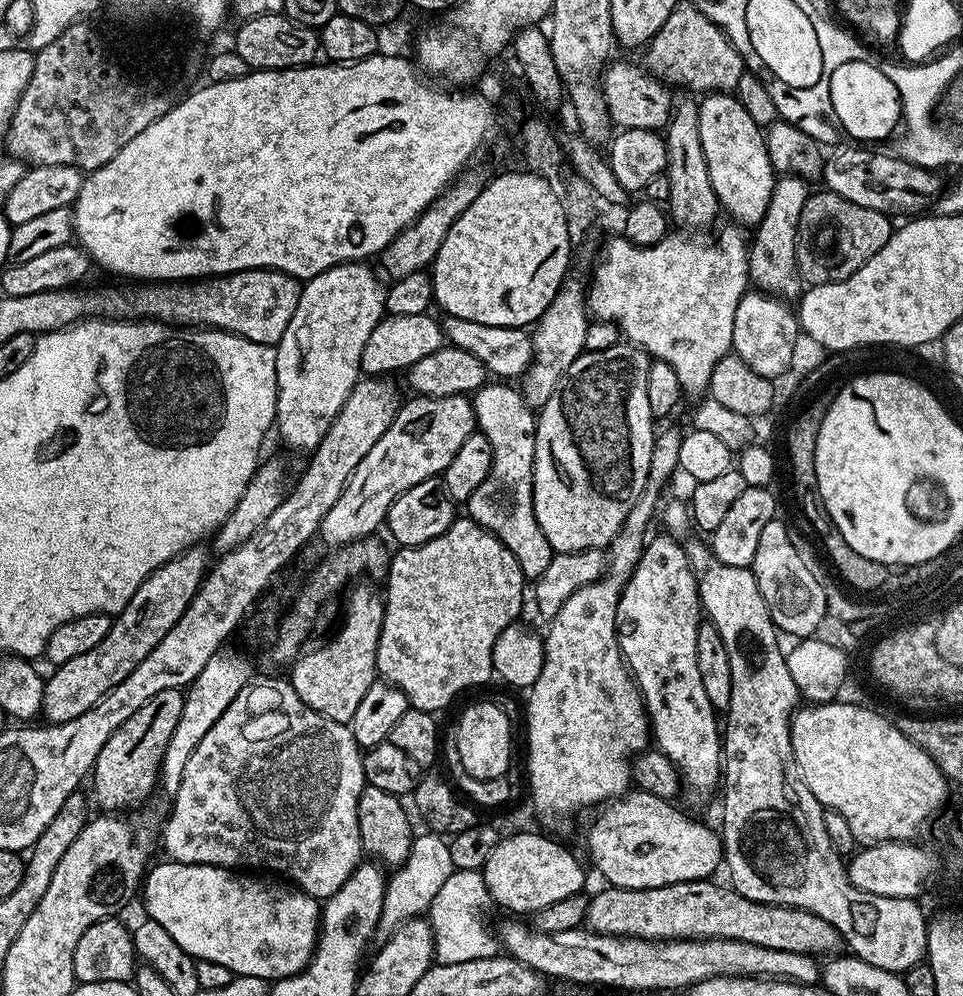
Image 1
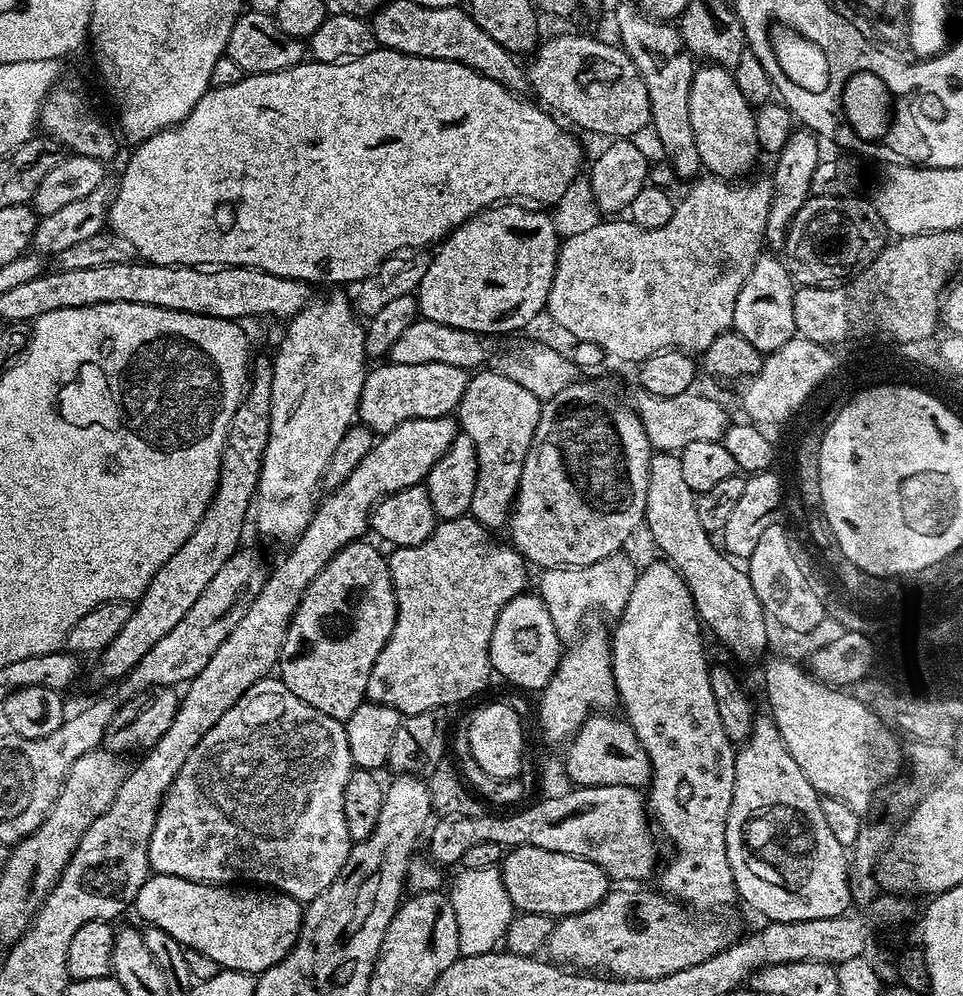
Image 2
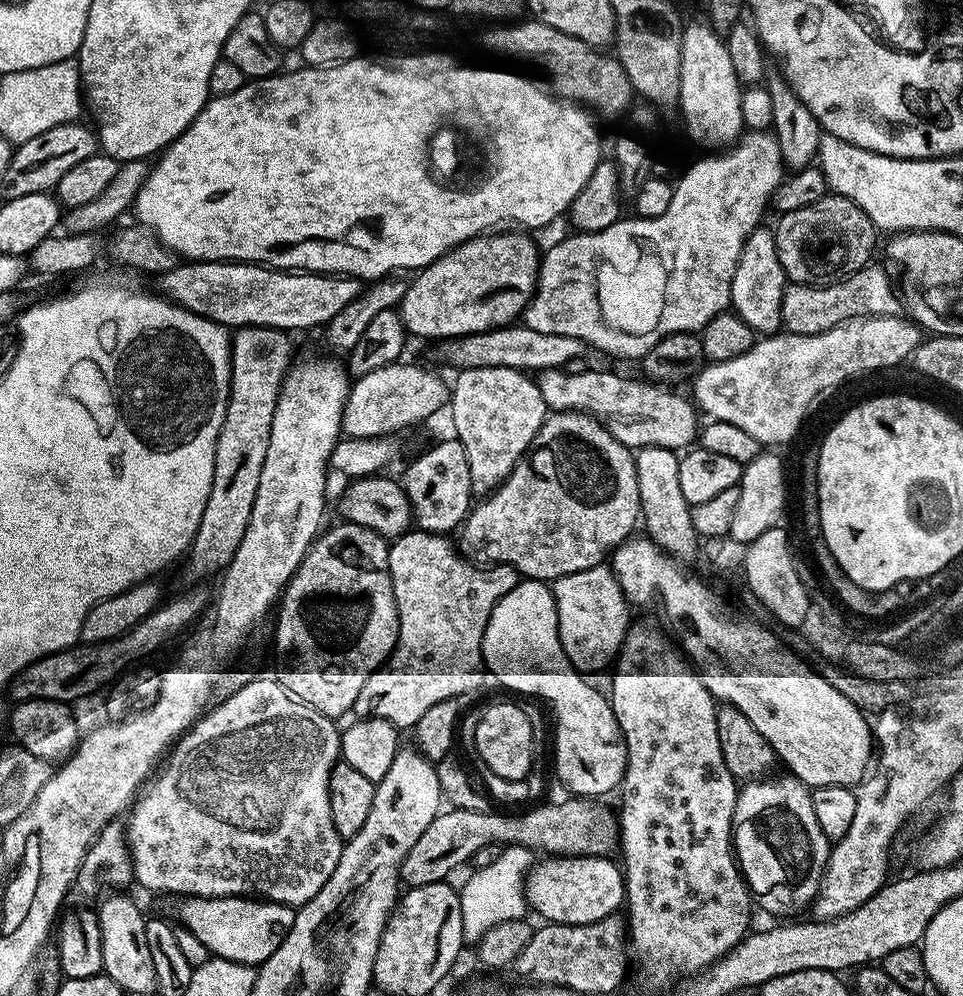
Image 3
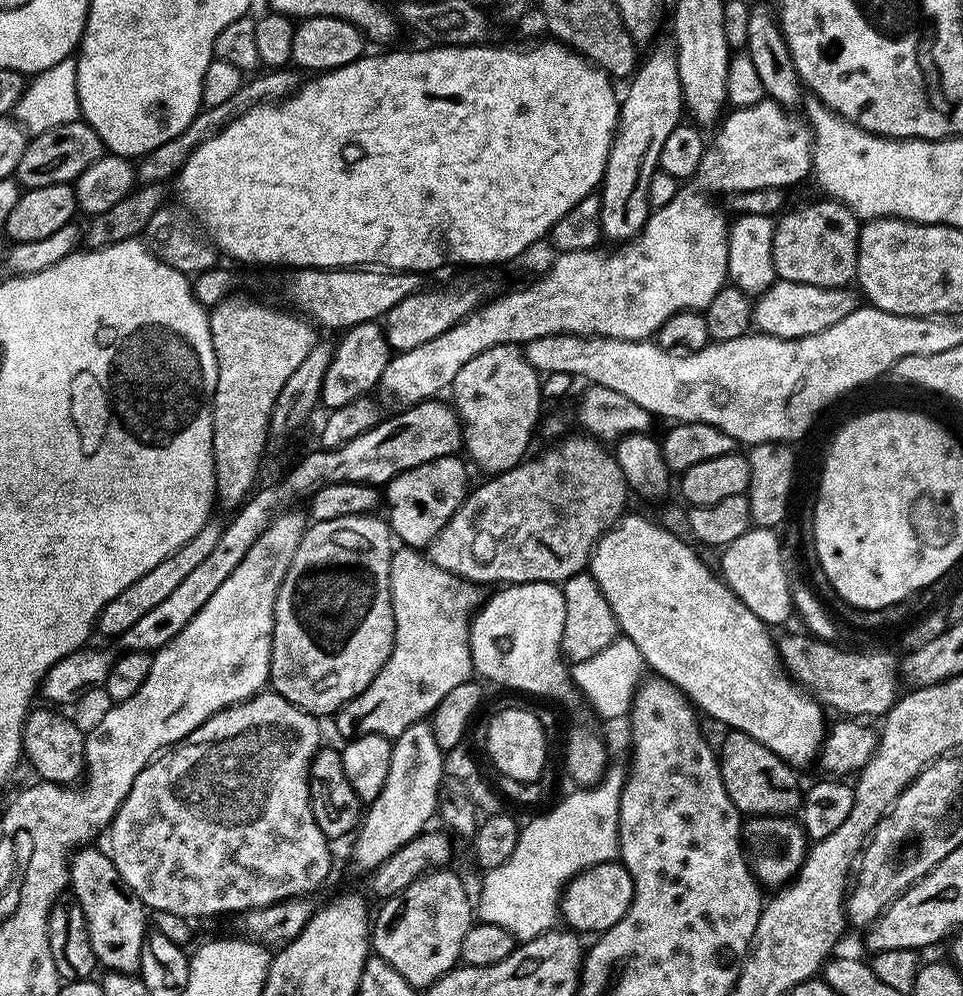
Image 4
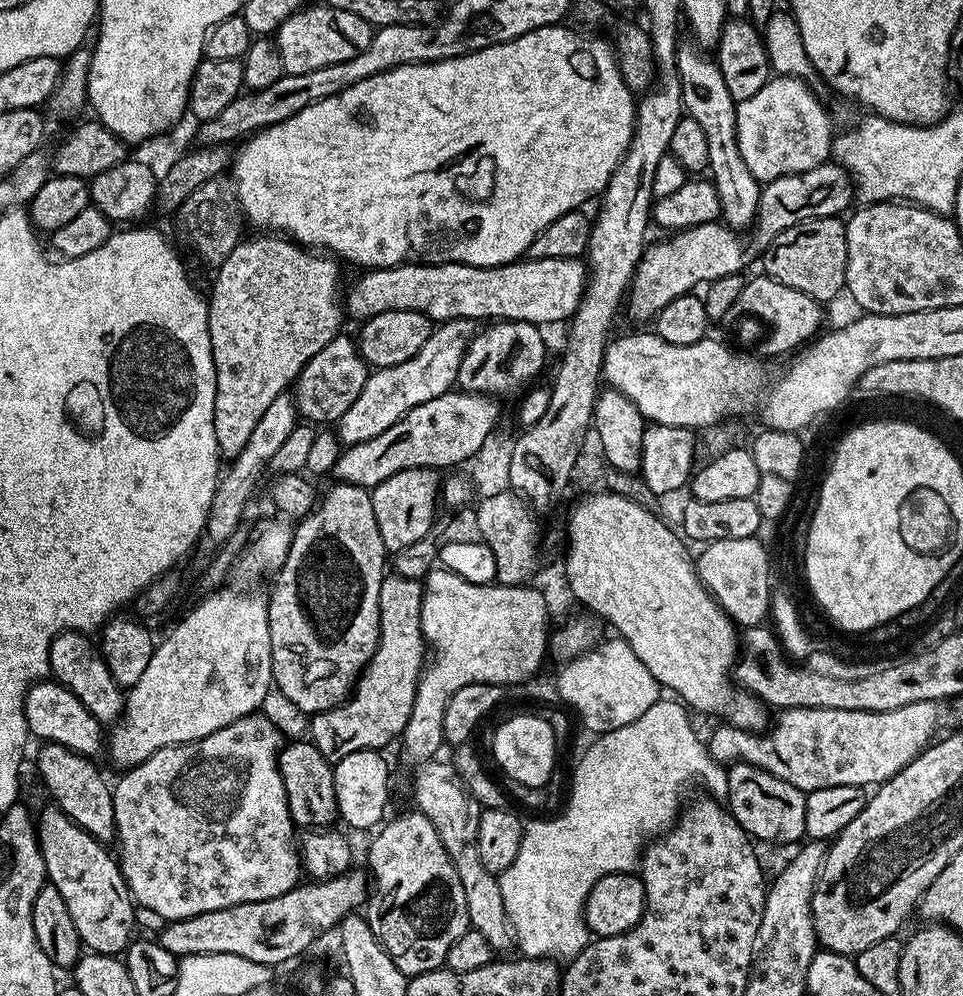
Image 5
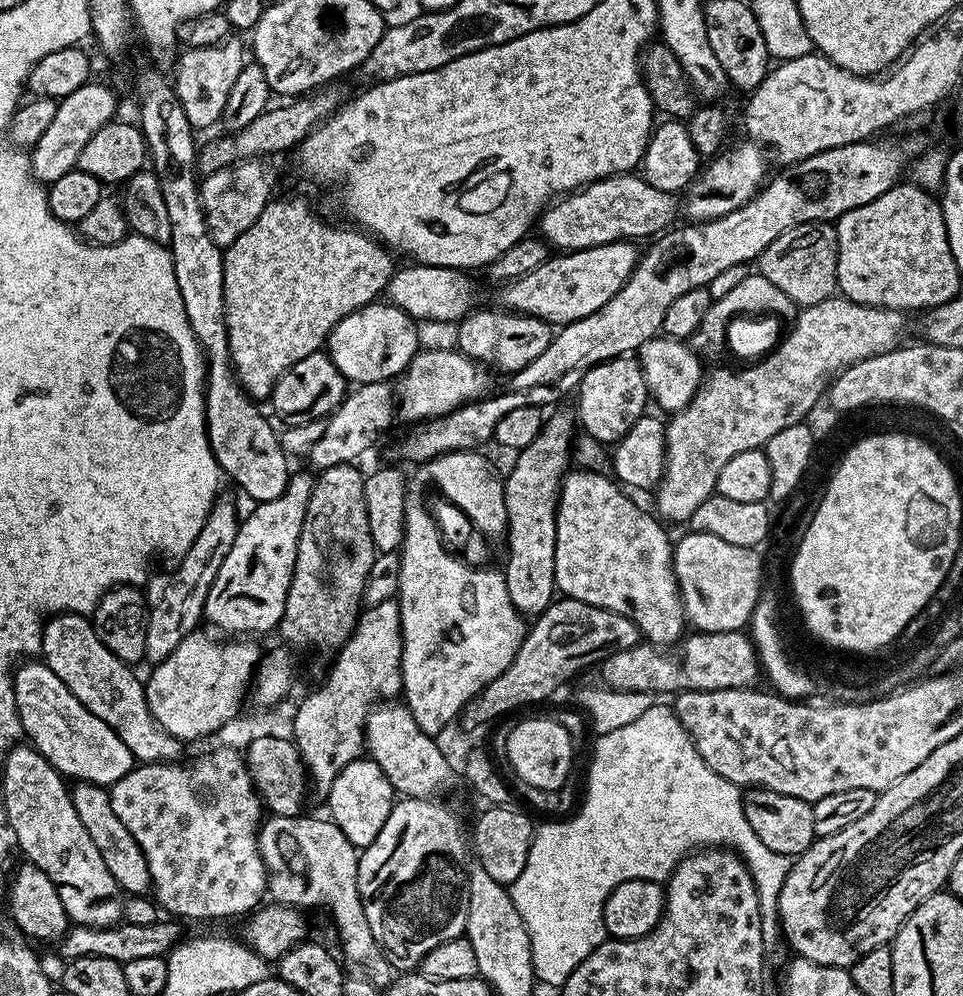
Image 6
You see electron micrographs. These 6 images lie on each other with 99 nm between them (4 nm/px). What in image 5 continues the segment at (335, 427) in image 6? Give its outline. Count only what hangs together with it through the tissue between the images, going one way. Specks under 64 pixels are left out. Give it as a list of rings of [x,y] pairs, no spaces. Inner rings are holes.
[[[446,320],[437,323],[430,338],[426,338],[414,358],[406,358],[406,362],[398,362],[398,366],[375,369],[369,375],[366,386],[362,386],[362,394],[354,398],[350,410],[346,410],[346,414],[342,414],[338,422],[338,439],[341,445],[370,442],[370,438],[378,438],[382,430],[390,430],[390,426],[394,426],[394,422],[414,410],[414,406],[422,406],[422,402],[430,402],[453,391],[460,363],[473,335],[473,321]]]

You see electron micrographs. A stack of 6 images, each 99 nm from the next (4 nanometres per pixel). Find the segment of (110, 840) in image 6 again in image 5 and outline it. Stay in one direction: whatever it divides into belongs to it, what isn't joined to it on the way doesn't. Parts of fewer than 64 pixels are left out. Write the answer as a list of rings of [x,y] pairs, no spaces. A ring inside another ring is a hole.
[[[45,743],[36,756],[36,768],[40,771],[40,780],[44,788],[53,796],[55,807],[64,812],[82,830],[86,830],[103,844],[117,837],[112,788],[104,781],[102,773],[96,769],[95,759],[79,756],[61,744]]]

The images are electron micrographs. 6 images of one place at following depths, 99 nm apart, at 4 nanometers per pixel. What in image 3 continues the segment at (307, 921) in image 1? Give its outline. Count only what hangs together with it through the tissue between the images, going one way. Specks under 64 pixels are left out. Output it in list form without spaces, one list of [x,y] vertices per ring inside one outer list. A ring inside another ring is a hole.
[[[190,896],[179,901],[180,920],[179,923],[187,928],[202,946],[208,948],[213,957],[239,964],[251,964],[259,966],[282,946],[282,942],[288,936],[289,930],[294,926],[295,911],[289,905],[276,904],[273,900],[262,900],[251,896],[215,896],[214,898],[202,898],[201,896]]]

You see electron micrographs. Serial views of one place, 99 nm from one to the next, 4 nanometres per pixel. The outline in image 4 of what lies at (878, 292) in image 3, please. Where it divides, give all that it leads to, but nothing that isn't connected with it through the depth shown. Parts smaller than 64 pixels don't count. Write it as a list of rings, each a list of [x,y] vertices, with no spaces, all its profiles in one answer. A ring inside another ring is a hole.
[[[777,279],[776,283],[771,284],[761,296],[755,297],[752,309],[755,331],[765,336],[777,336],[787,340],[818,334],[826,330],[826,326],[842,322],[842,318],[846,318],[846,314],[850,314],[858,306],[858,300],[855,300],[848,291],[847,287],[823,288]]]

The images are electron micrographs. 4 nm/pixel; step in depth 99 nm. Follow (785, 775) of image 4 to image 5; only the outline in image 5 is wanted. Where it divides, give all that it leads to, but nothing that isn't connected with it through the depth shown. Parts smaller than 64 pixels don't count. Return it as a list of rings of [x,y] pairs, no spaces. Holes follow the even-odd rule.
[[[743,762],[731,765],[727,769],[727,774],[726,807],[738,822],[738,826],[742,826],[742,830],[747,832],[753,841],[792,844],[795,840],[805,839],[806,793],[798,790],[798,786],[790,786],[790,782],[782,782],[782,778]]]

